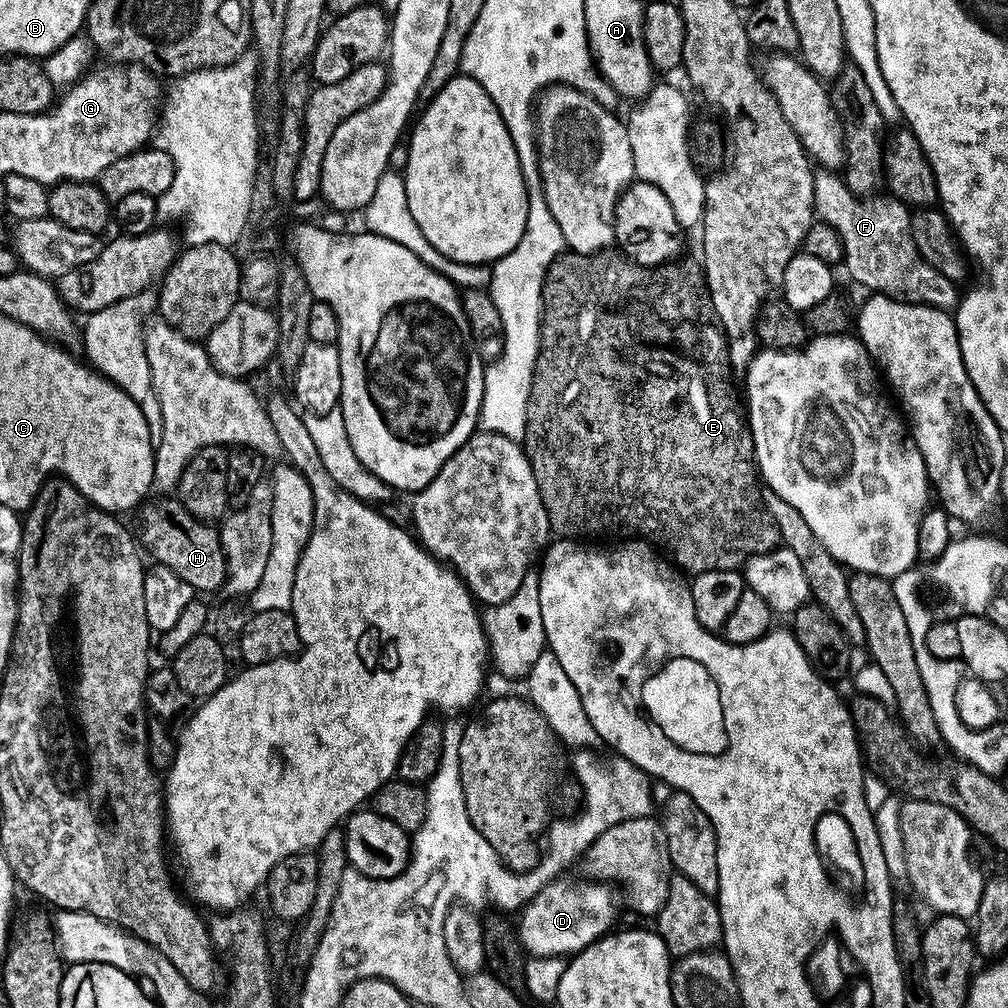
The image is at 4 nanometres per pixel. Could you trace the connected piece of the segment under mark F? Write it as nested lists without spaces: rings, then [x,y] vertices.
[[[820,170],[814,175],[814,212],[823,223],[834,226],[834,230],[838,230],[838,238],[842,238],[842,246],[844,247],[844,258],[842,261],[843,267],[848,267],[848,272],[861,284],[864,288],[869,288],[867,291],[872,294],[883,294],[892,297],[893,300],[907,300],[909,304],[925,304],[931,308],[942,308],[945,310],[955,309],[958,303],[957,285],[950,278],[946,278],[942,274],[938,274],[938,270],[934,270],[924,261],[922,254],[918,254],[918,246],[912,237],[912,212],[907,204],[900,200],[896,200],[891,194],[873,194],[867,198],[855,196],[846,185],[843,179],[835,171]]]

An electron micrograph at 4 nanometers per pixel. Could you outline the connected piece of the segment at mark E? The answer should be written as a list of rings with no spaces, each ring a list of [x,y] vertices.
[[[571,250],[565,251],[557,256],[556,261],[548,268],[548,273],[542,286],[540,295],[540,349],[538,358],[534,366],[532,375],[532,385],[528,395],[528,409],[526,410],[526,430],[522,447],[528,456],[528,461],[534,474],[534,482],[538,486],[538,494],[542,498],[542,506],[546,506],[548,511],[548,526],[553,533],[559,534],[564,538],[600,538],[596,536],[637,536],[637,541],[647,542],[653,549],[659,550],[677,569],[683,570],[688,574],[705,572],[706,570],[726,570],[734,568],[743,569],[748,561],[753,560],[755,556],[761,556],[767,552],[774,551],[775,548],[781,547],[780,531],[770,518],[770,514],[764,505],[761,485],[758,483],[757,465],[753,455],[752,435],[745,417],[742,415],[742,408],[736,405],[736,392],[732,389],[732,379],[734,373],[731,364],[728,363],[728,340],[724,336],[724,331],[720,329],[720,321],[716,318],[714,302],[710,298],[708,284],[704,281],[704,273],[701,265],[680,264],[681,262],[669,262],[661,264],[659,268],[647,268],[638,262],[634,262],[629,256],[624,255],[619,250],[605,250],[602,252],[591,252],[590,254],[578,254]]]

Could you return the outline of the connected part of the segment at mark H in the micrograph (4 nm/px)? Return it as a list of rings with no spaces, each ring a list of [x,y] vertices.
[[[156,499],[160,500],[154,501],[153,504],[145,503],[139,509],[141,512],[138,540],[143,551],[147,555],[149,552],[156,564],[174,570],[174,574],[178,574],[178,578],[182,578],[182,582],[190,582],[190,586],[197,593],[216,591],[219,593],[228,576],[219,531],[211,523],[199,520],[197,516],[186,511],[181,506],[179,499]]]

